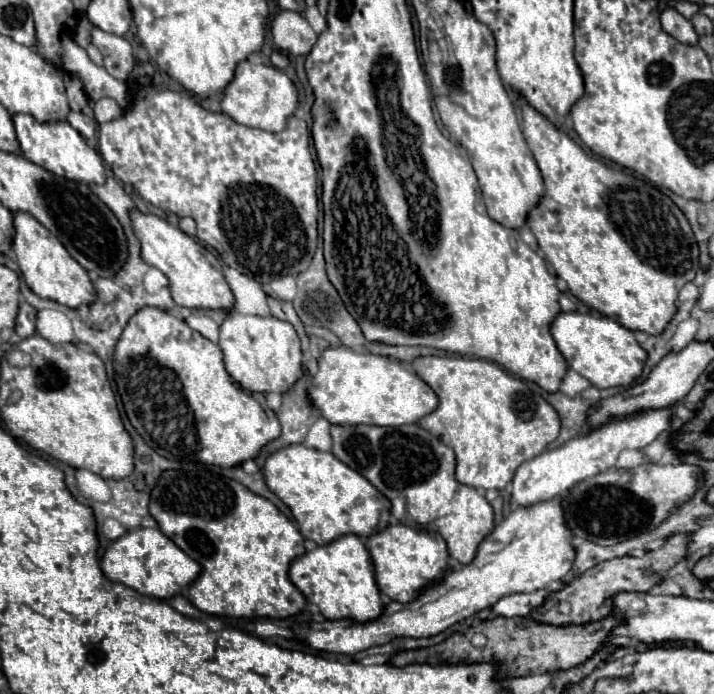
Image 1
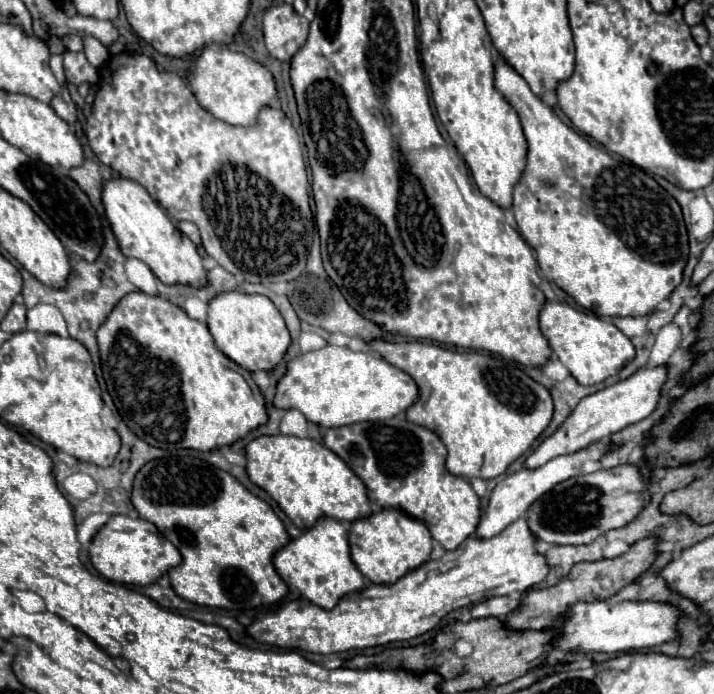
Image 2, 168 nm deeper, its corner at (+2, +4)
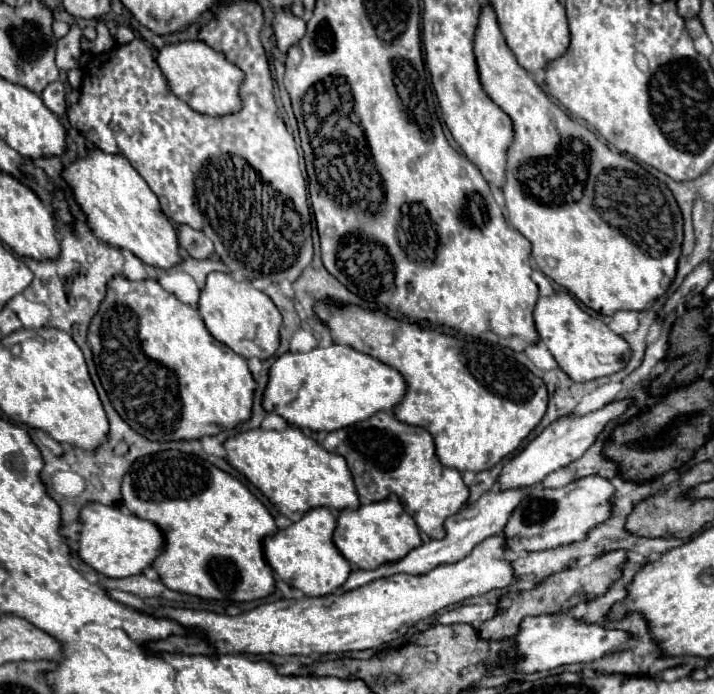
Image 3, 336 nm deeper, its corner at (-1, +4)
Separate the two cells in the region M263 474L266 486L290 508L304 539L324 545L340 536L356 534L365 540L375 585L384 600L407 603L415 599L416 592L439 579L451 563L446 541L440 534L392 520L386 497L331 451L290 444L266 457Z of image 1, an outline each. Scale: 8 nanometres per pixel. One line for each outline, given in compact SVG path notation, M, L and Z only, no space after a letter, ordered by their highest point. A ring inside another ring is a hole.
M290 444L266 457L263 474L266 486L290 508L300 534L304 539L313 540L316 545L327 544L346 534L356 534L366 540L374 531L383 530L383 527L392 523L391 505L386 497L363 478L362 474L335 458L331 451L316 450L302 444Z
M395 520L383 527L383 530L367 536L365 545L374 569L375 585L378 585L384 600L395 599L407 603L408 600L415 599L416 592L432 580L439 579L451 563L446 541L440 534L406 526Z

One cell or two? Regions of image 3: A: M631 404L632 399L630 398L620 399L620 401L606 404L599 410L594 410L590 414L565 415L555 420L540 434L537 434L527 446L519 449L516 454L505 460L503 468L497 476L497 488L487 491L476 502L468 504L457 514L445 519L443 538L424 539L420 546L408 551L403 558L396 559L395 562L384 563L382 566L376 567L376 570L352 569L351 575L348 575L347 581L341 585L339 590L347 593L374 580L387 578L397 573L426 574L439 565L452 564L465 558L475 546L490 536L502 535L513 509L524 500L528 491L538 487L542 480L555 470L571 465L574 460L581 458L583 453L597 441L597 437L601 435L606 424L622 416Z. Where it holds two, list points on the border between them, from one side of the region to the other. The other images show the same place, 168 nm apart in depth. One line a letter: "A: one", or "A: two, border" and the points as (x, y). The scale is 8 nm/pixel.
A: two, border (497, 488), (511, 489), (523, 487), (528, 490)

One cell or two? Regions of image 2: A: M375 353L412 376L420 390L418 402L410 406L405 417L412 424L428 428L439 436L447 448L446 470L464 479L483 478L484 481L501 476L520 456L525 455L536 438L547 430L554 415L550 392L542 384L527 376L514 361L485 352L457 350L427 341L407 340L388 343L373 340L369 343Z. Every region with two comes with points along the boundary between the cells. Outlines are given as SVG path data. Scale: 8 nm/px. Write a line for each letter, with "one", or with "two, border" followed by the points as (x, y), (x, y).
A: one

